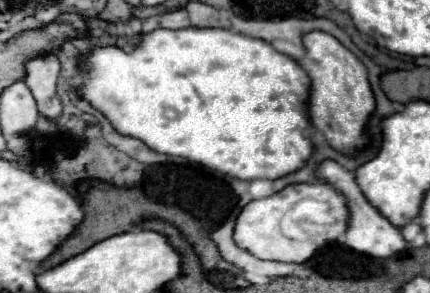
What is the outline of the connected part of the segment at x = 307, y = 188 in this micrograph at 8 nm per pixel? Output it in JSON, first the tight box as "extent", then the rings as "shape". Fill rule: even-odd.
{"extent":[234,184,350,264],"shape":[[[292,184],[282,192],[250,202],[238,216],[234,240],[262,260],[286,264],[308,262],[322,246],[338,240],[350,226],[346,196],[330,184]]]}

